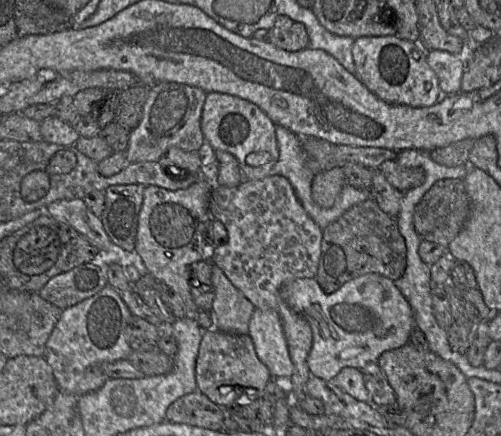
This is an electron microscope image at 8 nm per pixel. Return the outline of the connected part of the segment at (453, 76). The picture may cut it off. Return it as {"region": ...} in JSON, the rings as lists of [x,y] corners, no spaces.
{"region":[[[430,50],[426,55],[427,63],[435,72],[443,95],[461,91],[464,71],[464,55],[454,55],[446,51]]]}

